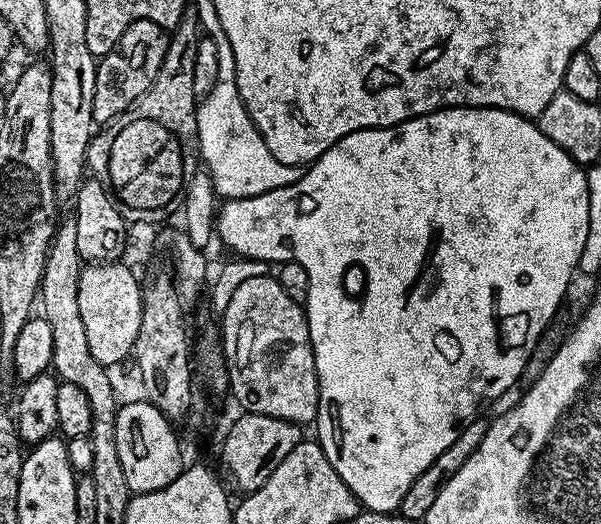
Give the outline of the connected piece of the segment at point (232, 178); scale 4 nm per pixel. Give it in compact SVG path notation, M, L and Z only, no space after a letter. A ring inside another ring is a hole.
M212 19L210 23L211 29L208 32L206 29L205 36L217 46L217 82L213 90L209 90L209 94L198 101L197 134L201 164L211 177L216 193L224 201L240 200L297 182L303 176L304 169L297 164L277 162L277 158L269 154L269 146L265 146L237 90L233 46L229 46L229 38L225 38L221 22Z

